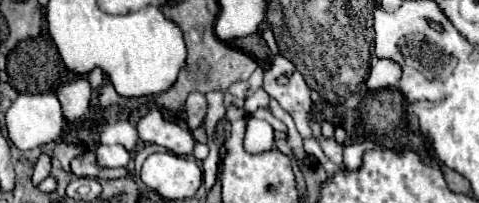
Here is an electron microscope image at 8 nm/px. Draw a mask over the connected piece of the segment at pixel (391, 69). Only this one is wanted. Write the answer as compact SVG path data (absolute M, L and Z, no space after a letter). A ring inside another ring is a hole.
M375 60L369 72L369 78L365 82L367 90L383 90L383 88L395 88L401 78L399 64L391 60Z

